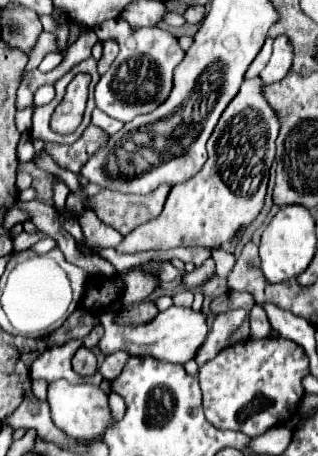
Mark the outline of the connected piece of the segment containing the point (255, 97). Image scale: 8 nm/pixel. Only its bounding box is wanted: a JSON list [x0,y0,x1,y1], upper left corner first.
[117,80,279,252]

